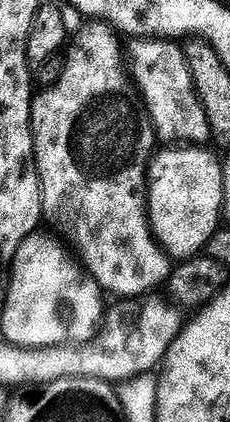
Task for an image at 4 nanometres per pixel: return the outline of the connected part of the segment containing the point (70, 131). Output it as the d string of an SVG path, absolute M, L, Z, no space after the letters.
M86 22L86 25L75 36L73 33L72 43L64 56L63 74L54 85L43 87L38 92L39 96L37 93L33 97L30 106L30 130L34 133L34 165L38 167L38 181L42 191L42 215L45 223L47 225L50 223L55 228L53 231L73 249L77 259L84 265L85 271L97 282L103 293L109 294L111 292L114 296L143 295L142 297L145 297L150 294L145 294L145 292L150 292L153 288L160 287L161 284L165 285L169 281L172 271L171 257L162 251L162 246L155 239L154 230L150 227L148 207L148 177L160 141L158 132L154 129L154 123L150 121L150 113L146 111L140 89L128 71L127 57L126 60L122 57L122 44L118 39L120 39L119 33L106 22Z

